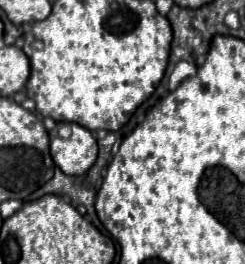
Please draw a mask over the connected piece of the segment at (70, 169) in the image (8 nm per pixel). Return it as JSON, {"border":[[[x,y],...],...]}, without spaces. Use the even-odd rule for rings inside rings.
{"border":[[[59,123],[56,130],[57,136],[52,137],[52,141],[50,141],[50,155],[52,155],[54,163],[66,175],[86,173],[94,165],[96,155],[98,155],[98,145],[96,145],[94,135],[88,129],[84,129],[82,125],[78,125],[78,123]]]}

